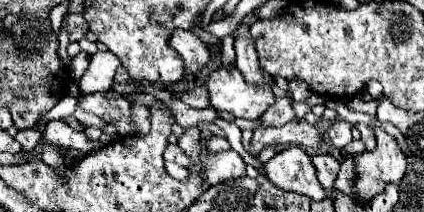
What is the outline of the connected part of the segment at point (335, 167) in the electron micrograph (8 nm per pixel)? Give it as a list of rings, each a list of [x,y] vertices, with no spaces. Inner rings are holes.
[[[318,154],[312,158],[312,164],[318,172],[318,180],[324,188],[332,188],[340,170],[340,162],[330,154]]]

